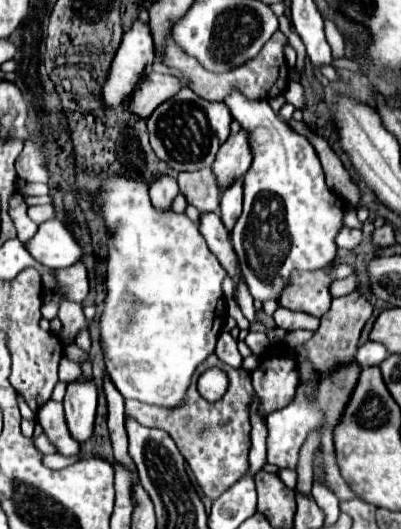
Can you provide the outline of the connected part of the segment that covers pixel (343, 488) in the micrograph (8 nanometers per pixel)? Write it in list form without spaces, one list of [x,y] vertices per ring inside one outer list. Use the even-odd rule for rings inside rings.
[[[356,363],[350,365],[342,365],[338,369],[334,369],[332,375],[320,375],[320,383],[308,383],[308,385],[300,385],[294,401],[290,405],[286,405],[280,411],[274,411],[266,417],[266,427],[268,427],[268,437],[266,437],[266,463],[276,465],[280,469],[290,467],[296,469],[298,463],[298,451],[302,447],[302,443],[306,441],[308,433],[316,427],[322,427],[322,437],[320,437],[320,449],[322,449],[322,457],[324,457],[324,473],[326,473],[326,485],[336,493],[336,497],[340,501],[352,499],[354,493],[348,489],[348,485],[342,481],[340,471],[336,467],[336,455],[334,455],[334,441],[332,441],[332,429],[338,423],[338,417],[342,417],[342,409],[346,407],[346,401],[358,381],[358,373],[360,367]]]

